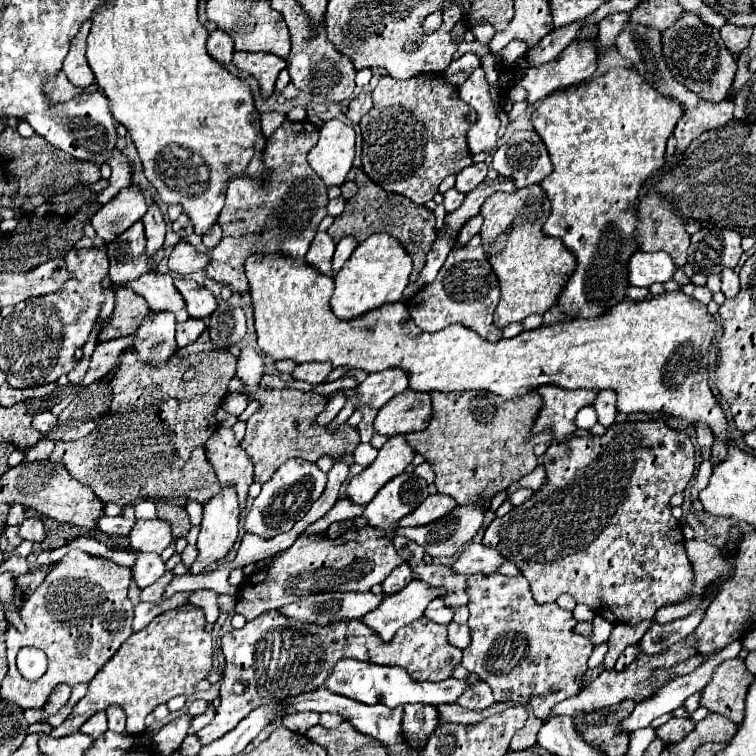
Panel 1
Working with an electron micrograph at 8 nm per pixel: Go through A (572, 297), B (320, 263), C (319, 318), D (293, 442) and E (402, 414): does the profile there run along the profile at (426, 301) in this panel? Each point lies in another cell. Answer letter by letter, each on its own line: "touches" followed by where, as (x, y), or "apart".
A: apart
B: apart
C: touches (447, 326)
D: apart
E: apart

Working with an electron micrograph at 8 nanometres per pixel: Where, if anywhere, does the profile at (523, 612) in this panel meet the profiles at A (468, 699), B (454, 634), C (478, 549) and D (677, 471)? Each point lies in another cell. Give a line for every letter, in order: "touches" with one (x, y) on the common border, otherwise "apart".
A: touches (489, 688)
B: touches (470, 636)
C: touches (481, 573)
D: touches (532, 594)

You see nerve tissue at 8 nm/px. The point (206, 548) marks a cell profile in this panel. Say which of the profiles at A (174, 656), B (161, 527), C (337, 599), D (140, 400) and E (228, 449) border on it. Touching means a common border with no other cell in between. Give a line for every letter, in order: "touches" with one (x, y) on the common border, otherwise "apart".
A: apart
B: apart
C: apart
D: touches (213, 496)
E: touches (236, 495)

